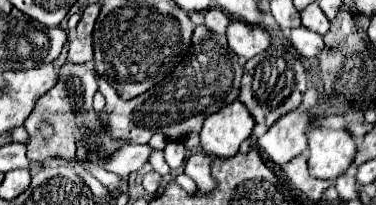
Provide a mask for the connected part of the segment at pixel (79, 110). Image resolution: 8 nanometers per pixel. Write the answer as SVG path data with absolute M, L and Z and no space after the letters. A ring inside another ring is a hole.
M74 62L62 64L62 68L58 70L56 86L52 90L48 90L36 102L32 114L24 122L24 128L30 134L28 158L32 158L32 162L44 164L46 160L52 160L52 158L78 160L80 164L86 160L102 162L108 154L116 152L120 146L126 144L126 142L112 142L112 138L108 138L108 134L104 134L100 116L96 116L96 112L92 110L92 96L96 94L96 90L98 90L98 74L94 68L90 68L86 64L74 64ZM42 122L52 124L52 128L54 128L54 134L48 140L40 138L38 128Z

